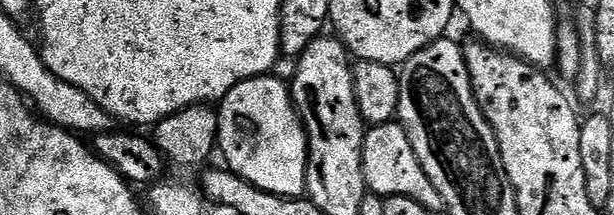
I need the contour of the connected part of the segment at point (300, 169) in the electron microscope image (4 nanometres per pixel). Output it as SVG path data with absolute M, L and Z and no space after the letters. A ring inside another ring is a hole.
M276 75L250 78L230 90L218 105L218 149L223 153L225 166L234 171L240 178L248 181L265 192L277 196L301 198L305 194L307 161L307 135L294 100L290 95L289 84Z

